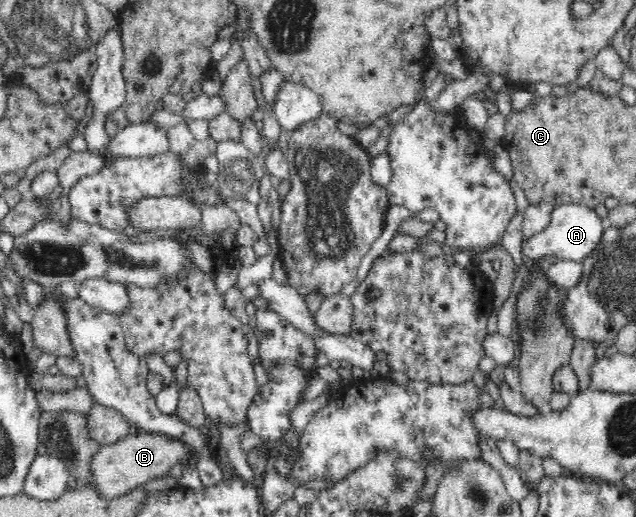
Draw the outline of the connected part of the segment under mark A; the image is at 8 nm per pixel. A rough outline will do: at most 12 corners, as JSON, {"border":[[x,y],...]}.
{"border":[[582,203],[555,206],[549,224],[525,238],[529,260],[581,263],[604,232]]}

